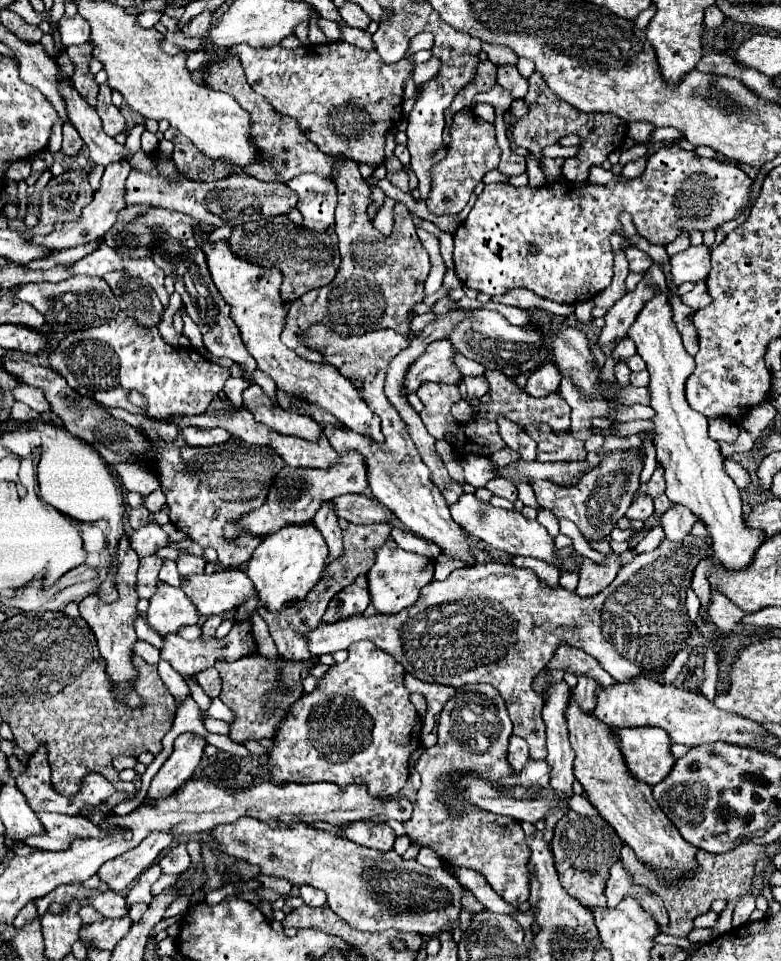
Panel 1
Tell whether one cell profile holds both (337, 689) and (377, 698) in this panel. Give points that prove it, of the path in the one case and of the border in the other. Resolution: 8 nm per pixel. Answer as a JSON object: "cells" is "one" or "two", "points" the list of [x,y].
{"cells":"one","points":[[351,686],[357,683]]}

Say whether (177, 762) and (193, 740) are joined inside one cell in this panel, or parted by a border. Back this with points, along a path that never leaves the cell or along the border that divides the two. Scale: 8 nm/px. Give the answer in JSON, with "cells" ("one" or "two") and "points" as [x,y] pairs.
{"cells":"one","points":[[191,754]]}

